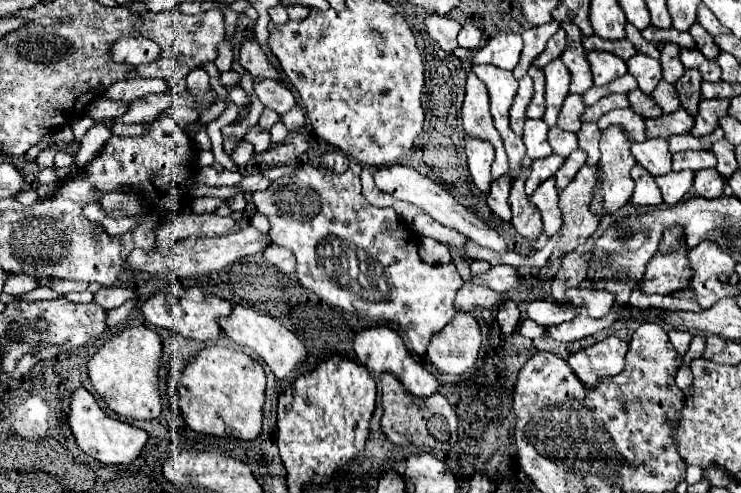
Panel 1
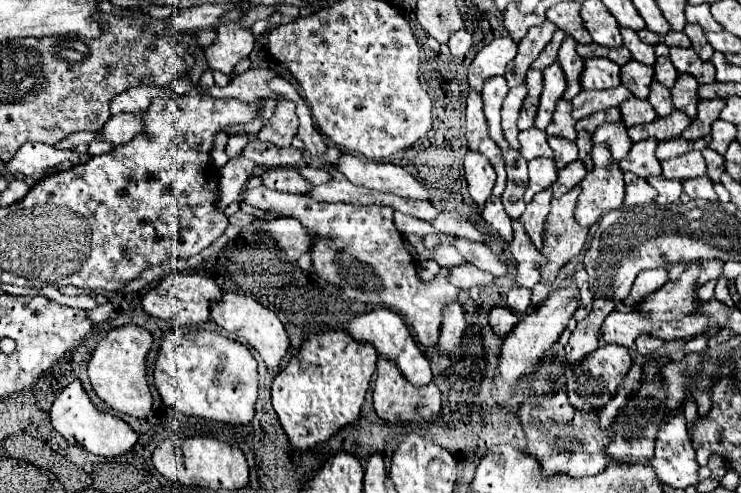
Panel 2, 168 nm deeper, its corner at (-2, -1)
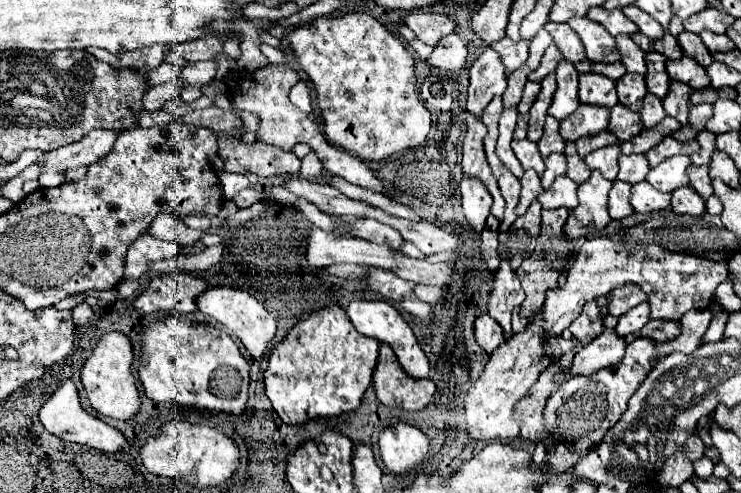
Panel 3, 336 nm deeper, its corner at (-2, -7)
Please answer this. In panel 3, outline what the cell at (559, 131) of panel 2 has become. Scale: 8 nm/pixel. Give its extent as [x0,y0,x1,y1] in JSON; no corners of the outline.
[537,115,565,159]

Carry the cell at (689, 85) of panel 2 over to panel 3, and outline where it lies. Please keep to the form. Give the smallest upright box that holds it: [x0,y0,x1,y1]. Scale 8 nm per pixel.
[663,81,691,125]

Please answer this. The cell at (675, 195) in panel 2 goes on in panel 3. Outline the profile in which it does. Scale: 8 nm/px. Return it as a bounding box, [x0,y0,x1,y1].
[631,181,671,213]

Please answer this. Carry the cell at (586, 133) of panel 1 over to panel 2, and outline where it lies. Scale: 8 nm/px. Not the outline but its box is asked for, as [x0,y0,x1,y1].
[575,133,593,171]

